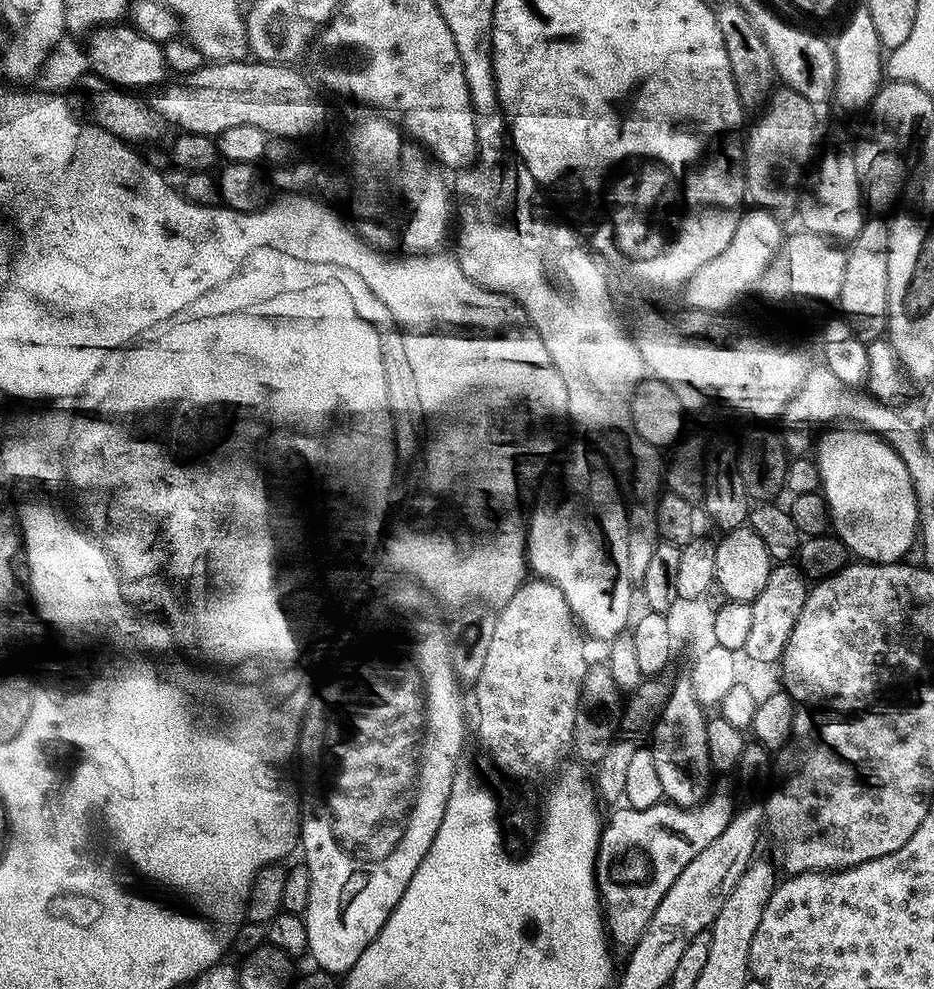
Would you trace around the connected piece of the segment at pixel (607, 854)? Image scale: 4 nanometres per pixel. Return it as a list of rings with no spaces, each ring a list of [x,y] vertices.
[[[712,790],[701,804],[692,808],[680,808],[671,802],[661,802],[646,810],[620,807],[615,809],[617,812],[609,820],[607,817],[600,834],[600,848],[596,852],[596,887],[600,889],[602,915],[611,943],[613,940],[618,947],[629,950],[642,938],[647,923],[654,918],[658,904],[674,885],[678,874],[726,829],[731,822],[734,805],[730,793]]]

